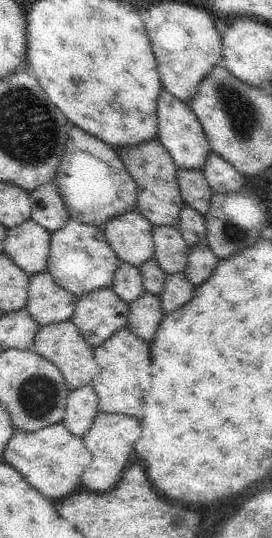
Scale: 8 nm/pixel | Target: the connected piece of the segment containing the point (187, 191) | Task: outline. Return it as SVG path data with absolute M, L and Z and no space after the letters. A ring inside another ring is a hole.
M179 168L177 175L179 191L185 204L205 216L209 210L213 190L208 184L203 170Z

